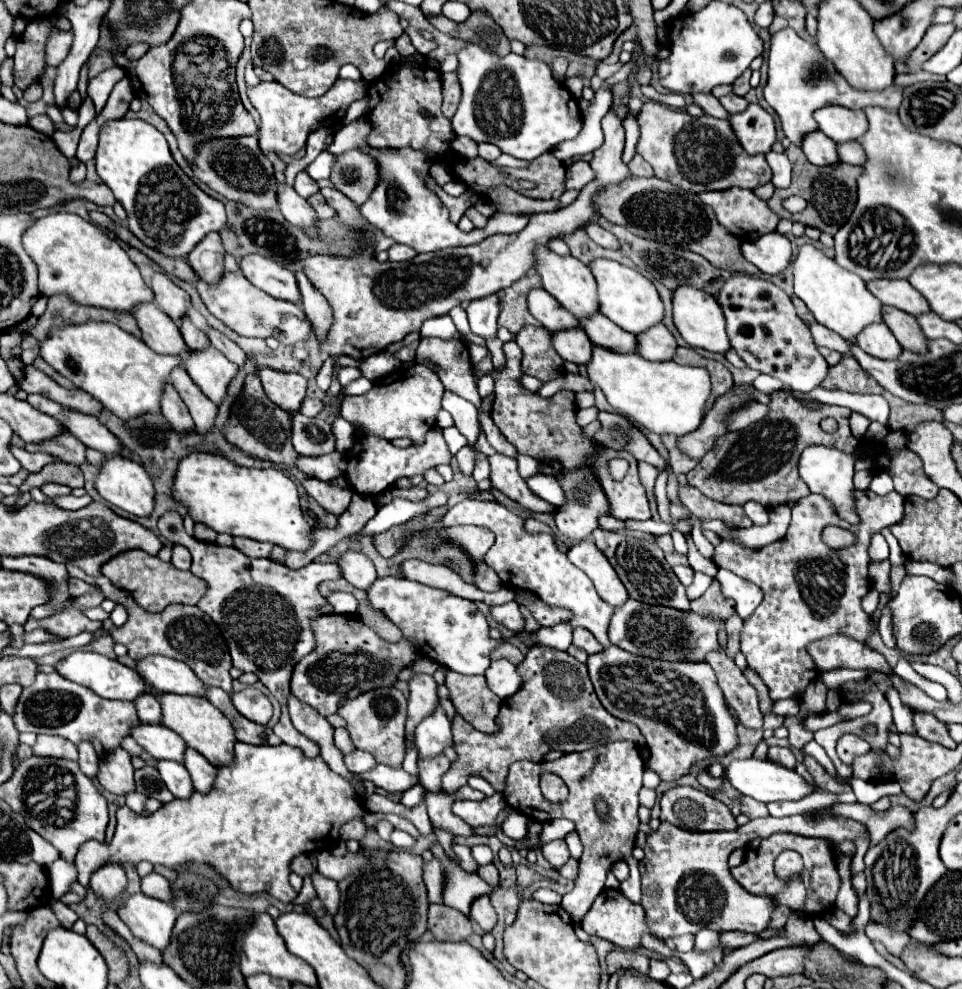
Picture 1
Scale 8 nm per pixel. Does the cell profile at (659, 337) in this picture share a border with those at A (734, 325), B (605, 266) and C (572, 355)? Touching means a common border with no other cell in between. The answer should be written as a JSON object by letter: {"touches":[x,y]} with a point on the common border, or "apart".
{"A":"apart","B":{"touches":[649,328]},"C":"apart"}

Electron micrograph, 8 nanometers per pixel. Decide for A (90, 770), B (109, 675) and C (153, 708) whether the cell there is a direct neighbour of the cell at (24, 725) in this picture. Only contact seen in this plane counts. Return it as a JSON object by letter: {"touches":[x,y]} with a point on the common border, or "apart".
{"A":{"touches":[83,741]},"B":{"touches":[91,689]},"C":{"touches":[136,712]}}

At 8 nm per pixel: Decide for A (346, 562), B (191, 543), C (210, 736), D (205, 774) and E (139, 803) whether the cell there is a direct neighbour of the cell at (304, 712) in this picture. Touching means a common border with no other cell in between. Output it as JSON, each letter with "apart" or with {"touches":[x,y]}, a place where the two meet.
{"A":"apart","B":{"touches":[300,731]},"C":"apart","D":"apart","E":"apart"}

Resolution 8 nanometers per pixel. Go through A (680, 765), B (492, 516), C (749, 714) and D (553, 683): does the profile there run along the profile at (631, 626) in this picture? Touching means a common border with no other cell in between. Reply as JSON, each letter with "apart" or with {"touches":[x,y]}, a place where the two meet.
{"A":{"touches":[655,658]},"B":{"touches":[608,627]},"C":{"touches":[713,651]},"D":"apart"}

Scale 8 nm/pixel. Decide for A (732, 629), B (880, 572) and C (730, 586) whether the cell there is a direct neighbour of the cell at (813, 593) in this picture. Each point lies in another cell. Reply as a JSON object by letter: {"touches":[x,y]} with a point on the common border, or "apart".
{"A":{"touches":[740,635]},"B":{"touches":[868,574]},"C":{"touches":[749,581]}}

